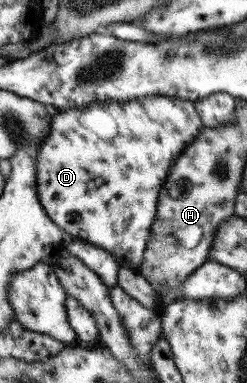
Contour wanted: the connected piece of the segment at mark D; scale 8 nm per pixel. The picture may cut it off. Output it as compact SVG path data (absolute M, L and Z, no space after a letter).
M161 95L139 97L129 101L101 101L91 103L81 108L70 108L59 111L50 123L50 132L45 137L43 144L39 147L37 168L37 187L39 201L49 218L61 227L65 232L72 234L77 239L89 242L99 248L109 251L111 255L119 262L120 267L125 269L138 270L143 261L143 254L149 239L151 238L151 227L155 216L157 216L157 204L159 196L164 186L167 176L169 176L170 167L173 167L175 160L189 147L200 134L203 128L199 113L195 109L195 103L189 99L180 99L177 97L168 97Z

